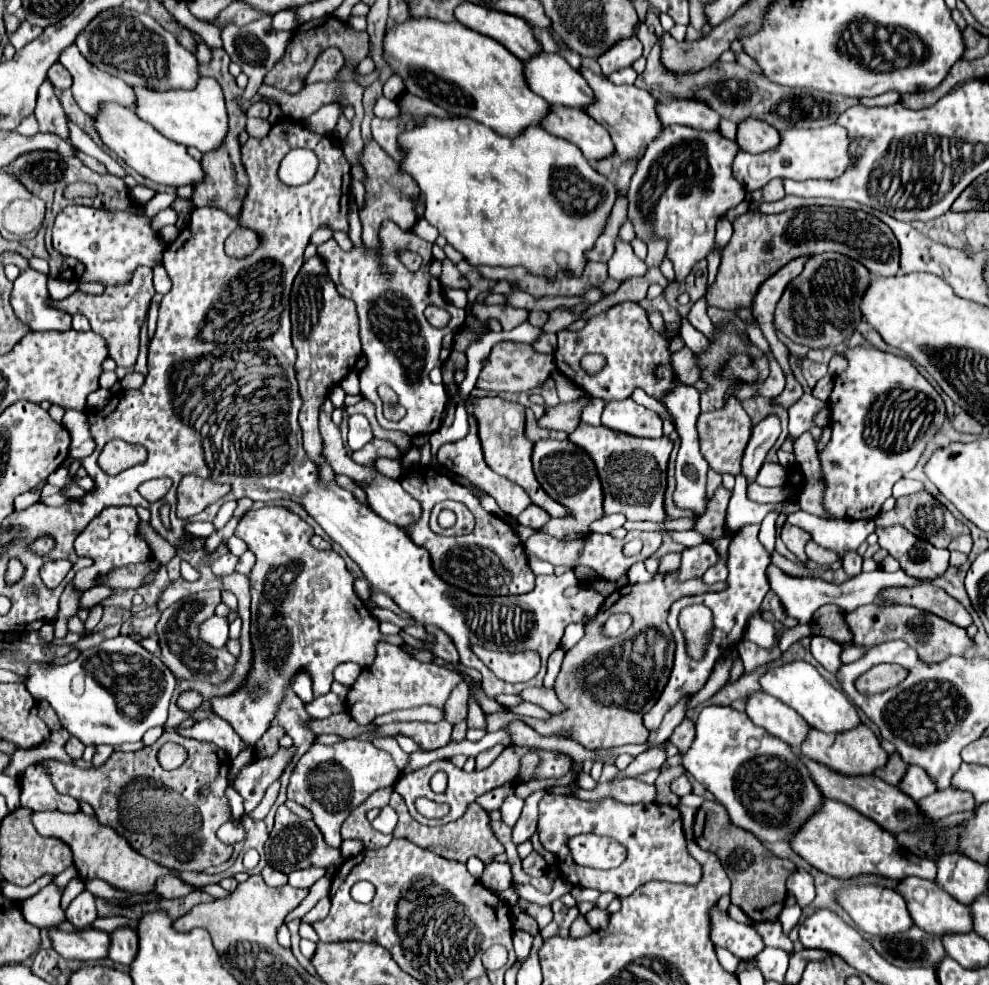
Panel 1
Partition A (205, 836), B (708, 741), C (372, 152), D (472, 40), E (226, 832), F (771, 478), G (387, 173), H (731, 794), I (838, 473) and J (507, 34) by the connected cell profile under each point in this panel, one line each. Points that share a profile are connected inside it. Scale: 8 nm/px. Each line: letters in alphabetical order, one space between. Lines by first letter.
A
B H
C G
D
E
F
I
J

